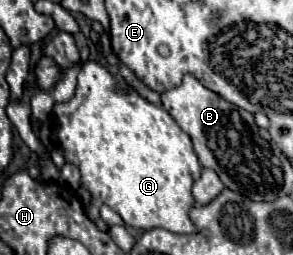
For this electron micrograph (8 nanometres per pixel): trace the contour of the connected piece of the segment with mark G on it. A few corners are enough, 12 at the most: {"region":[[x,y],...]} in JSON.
{"region":[[87,60],[57,102],[81,188],[127,226],[193,232],[191,138]]}

